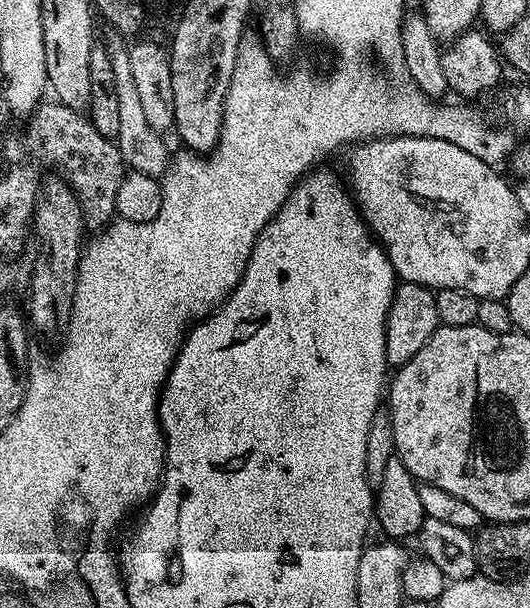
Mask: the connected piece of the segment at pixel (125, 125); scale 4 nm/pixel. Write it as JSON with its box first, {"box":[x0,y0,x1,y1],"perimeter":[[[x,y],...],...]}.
{"box":[107,36,171,176],"perimeter":[[[114,36],[107,42],[109,52],[109,67],[113,70],[113,84],[115,96],[119,98],[119,132],[115,143],[122,154],[122,160],[130,171],[137,170],[139,173],[161,176],[169,169],[171,153],[169,146],[164,142],[162,131],[153,130],[151,124],[147,124],[143,107],[139,100],[139,92],[135,89],[135,79],[131,72],[131,60],[129,59],[129,46],[121,43],[120,37]]]}

